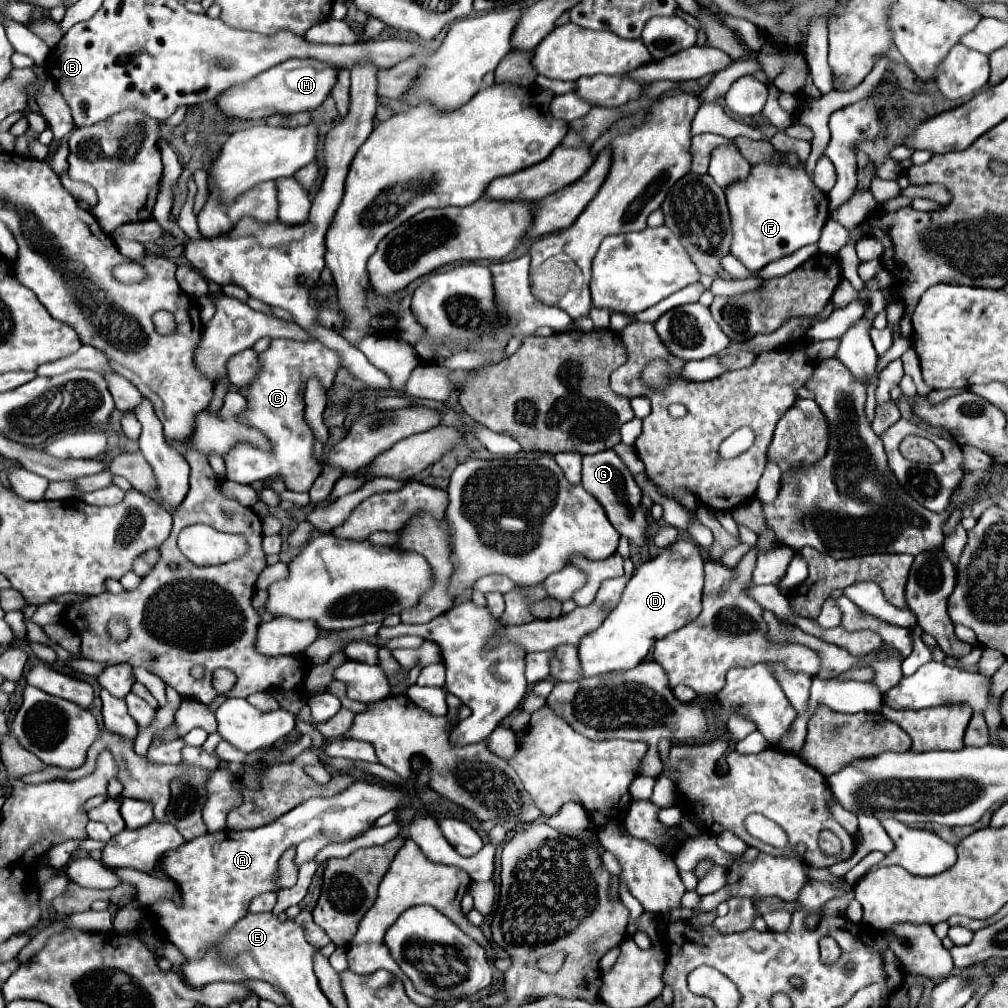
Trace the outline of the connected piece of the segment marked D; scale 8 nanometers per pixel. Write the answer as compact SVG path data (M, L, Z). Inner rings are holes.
M677 540L659 556L643 562L627 582L619 606L603 624L579 642L581 676L599 676L615 670L631 670L645 660L651 646L667 634L679 630L701 612L703 560L699 546L689 540Z

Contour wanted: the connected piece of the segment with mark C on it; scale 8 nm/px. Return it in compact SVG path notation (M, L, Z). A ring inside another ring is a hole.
M277 338L269 346L267 352L261 352L261 370L255 382L247 390L247 412L245 422L259 428L273 444L273 454L255 450L255 446L239 444L225 456L227 480L239 484L251 484L257 480L267 480L271 476L283 476L283 482L289 490L279 494L281 501L291 501L299 506L309 504L307 490L321 474L321 464L313 460L313 432L303 420L303 398L299 396L301 384L309 380L309 376L319 376L323 388L329 388L339 370L339 354L335 350L327 350L321 342L295 342ZM269 424L269 426L265 426ZM303 492L303 494L297 494Z

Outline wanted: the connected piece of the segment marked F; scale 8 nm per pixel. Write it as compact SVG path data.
M773 152L769 162L751 166L747 178L739 178L725 188L725 196L731 214L731 254L751 272L797 248L815 244L829 218L827 194L813 184L801 160L789 164L783 152Z

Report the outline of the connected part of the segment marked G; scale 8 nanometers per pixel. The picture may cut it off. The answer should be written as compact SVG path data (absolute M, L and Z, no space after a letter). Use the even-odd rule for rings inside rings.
M603 450L599 454L583 456L583 488L597 498L597 502L603 506L609 522L615 526L615 530L627 538L637 550L643 550L647 540L647 514L641 506L641 488L621 462L621 458L613 450Z

